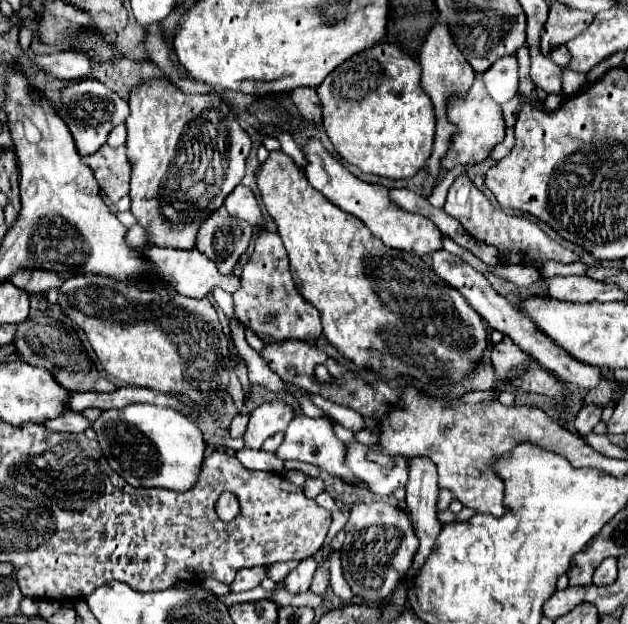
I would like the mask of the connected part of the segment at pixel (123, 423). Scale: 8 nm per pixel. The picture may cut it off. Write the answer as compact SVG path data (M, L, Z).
M136 403L122 409L102 411L92 429L96 431L96 439L110 467L132 487L164 487L184 491L196 483L206 443L196 423L180 411Z

